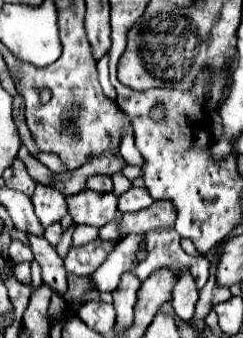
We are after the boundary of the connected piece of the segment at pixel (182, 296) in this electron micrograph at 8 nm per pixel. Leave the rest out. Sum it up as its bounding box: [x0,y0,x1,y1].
[172,273,198,321]

